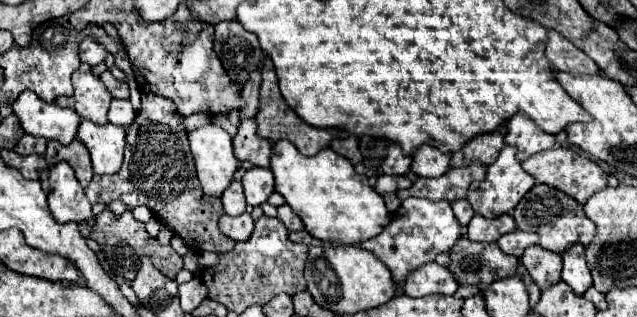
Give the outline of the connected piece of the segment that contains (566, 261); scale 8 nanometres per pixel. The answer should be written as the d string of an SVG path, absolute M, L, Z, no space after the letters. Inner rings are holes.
M573 244L563 252L563 282L571 286L575 294L583 294L591 286L591 272L585 260L585 248L581 244Z

